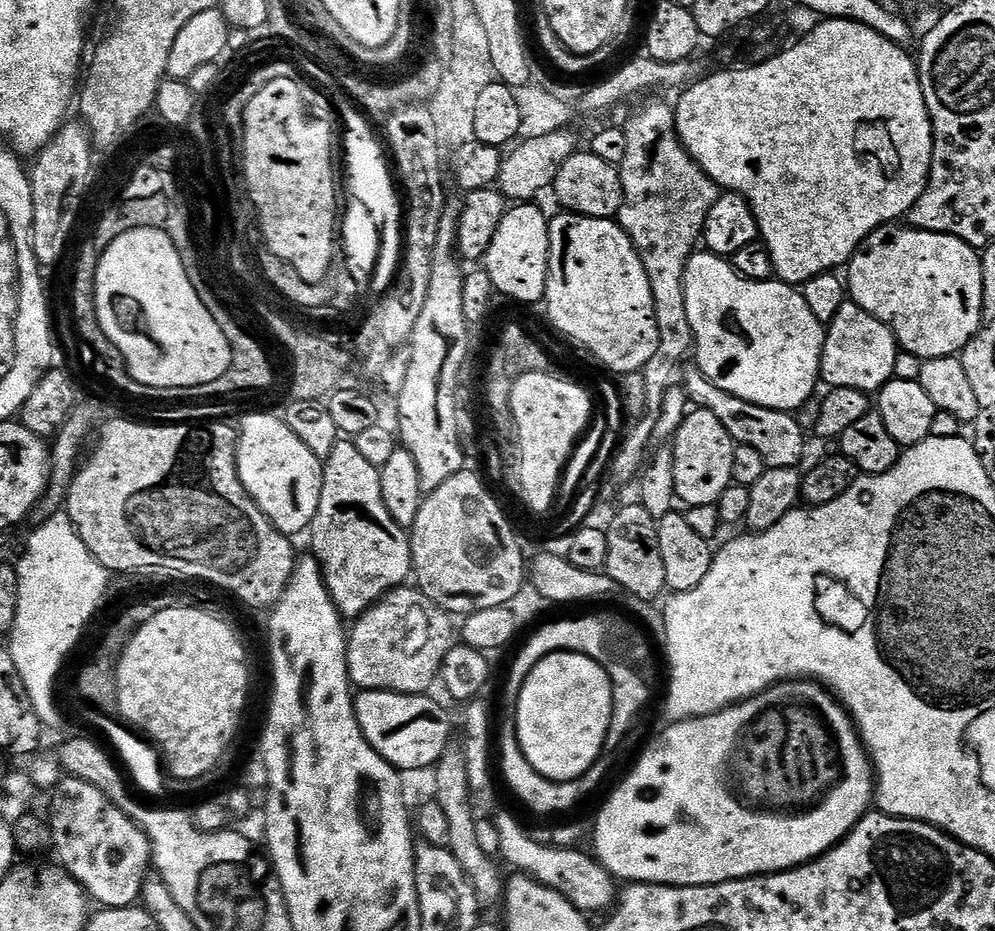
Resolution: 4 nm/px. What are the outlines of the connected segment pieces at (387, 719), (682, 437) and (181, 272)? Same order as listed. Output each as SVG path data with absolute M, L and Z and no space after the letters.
M360 690L355 693L354 703L356 705L356 717L358 726L370 742L370 746L391 768L401 773L420 772L423 768L435 769L436 763L442 758L442 754L450 746L448 740L452 736L452 724L448 721L448 712L436 700L431 700L431 695L421 694L411 696L410 694L398 694L397 692L383 692L382 690Z
M693 407L678 426L674 439L670 444L674 454L674 486L676 499L681 505L694 506L717 505L722 494L734 484L734 450L736 444L726 434L726 426L710 414L710 410Z
M130 230L103 249L96 266L96 313L106 338L118 346L128 372L144 388L197 388L222 378L232 366L228 336L222 334L210 310L202 306L202 298L198 298L198 290L190 282L174 242L162 230Z

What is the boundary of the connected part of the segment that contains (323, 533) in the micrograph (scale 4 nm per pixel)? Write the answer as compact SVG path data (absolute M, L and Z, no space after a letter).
M341 438L330 450L328 459L323 461L321 501L314 514L310 535L312 534L311 555L320 561L324 570L324 580L328 584L328 593L332 596L334 606L341 617L359 618L368 611L376 601L381 600L393 588L399 588L404 580L413 575L412 542L409 533L386 510L382 498L382 478L380 469L370 466L366 457L358 451L358 446L351 439Z

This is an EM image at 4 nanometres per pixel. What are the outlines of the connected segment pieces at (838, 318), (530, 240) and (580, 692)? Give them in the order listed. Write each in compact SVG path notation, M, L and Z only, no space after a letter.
M846 302L826 328L820 359L821 381L825 385L828 383L829 389L849 388L869 394L879 393L894 377L897 351L896 335L883 322L857 304Z
M516 202L498 222L496 240L483 258L482 268L490 274L490 282L497 293L509 296L520 304L540 304L548 285L549 217L536 202Z
M555 652L546 658L542 658L542 662L538 662L538 666L534 666L534 670L530 670L530 674L526 678L526 682L522 686L520 695L516 698L516 737L522 746L522 754L530 762L530 766L534 766L534 770L538 770L538 774L542 774L551 780L576 780L595 766L601 759L600 751L605 751L607 742L607 731L610 730L611 722L611 682L607 676L606 668L594 658L586 658L577 652Z

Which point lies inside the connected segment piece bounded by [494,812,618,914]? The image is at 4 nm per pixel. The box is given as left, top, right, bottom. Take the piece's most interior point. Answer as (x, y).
(582, 880)

